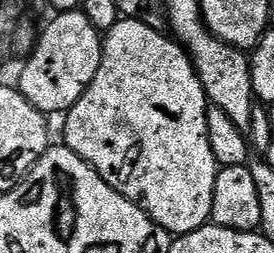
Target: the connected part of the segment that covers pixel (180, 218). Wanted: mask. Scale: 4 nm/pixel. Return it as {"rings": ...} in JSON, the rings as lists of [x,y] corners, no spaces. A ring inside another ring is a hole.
{"rings":[[[124,17],[107,29],[92,79],[63,118],[62,141],[98,171],[114,191],[134,202],[165,234],[179,235],[209,224],[218,162],[208,142],[210,102],[200,76],[181,46],[167,32],[160,31],[157,26],[135,17]]]}

